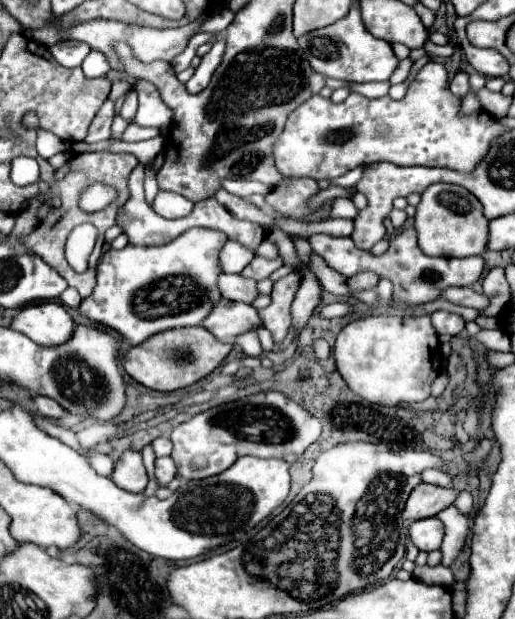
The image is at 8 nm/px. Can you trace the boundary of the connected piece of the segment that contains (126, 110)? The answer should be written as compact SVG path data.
M131 89L127 95L125 95L125 101L123 101L123 107L121 107L121 117L125 119L133 119L135 117L135 111L137 111L137 91Z

